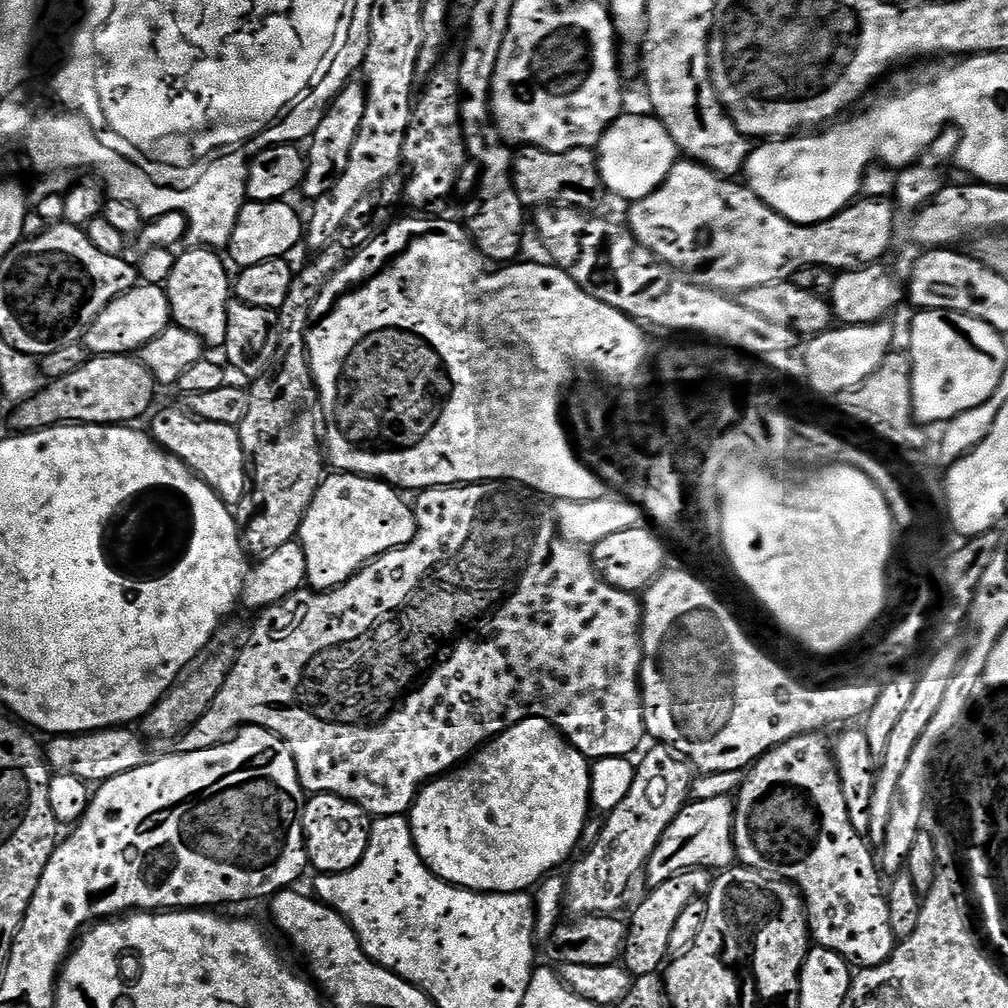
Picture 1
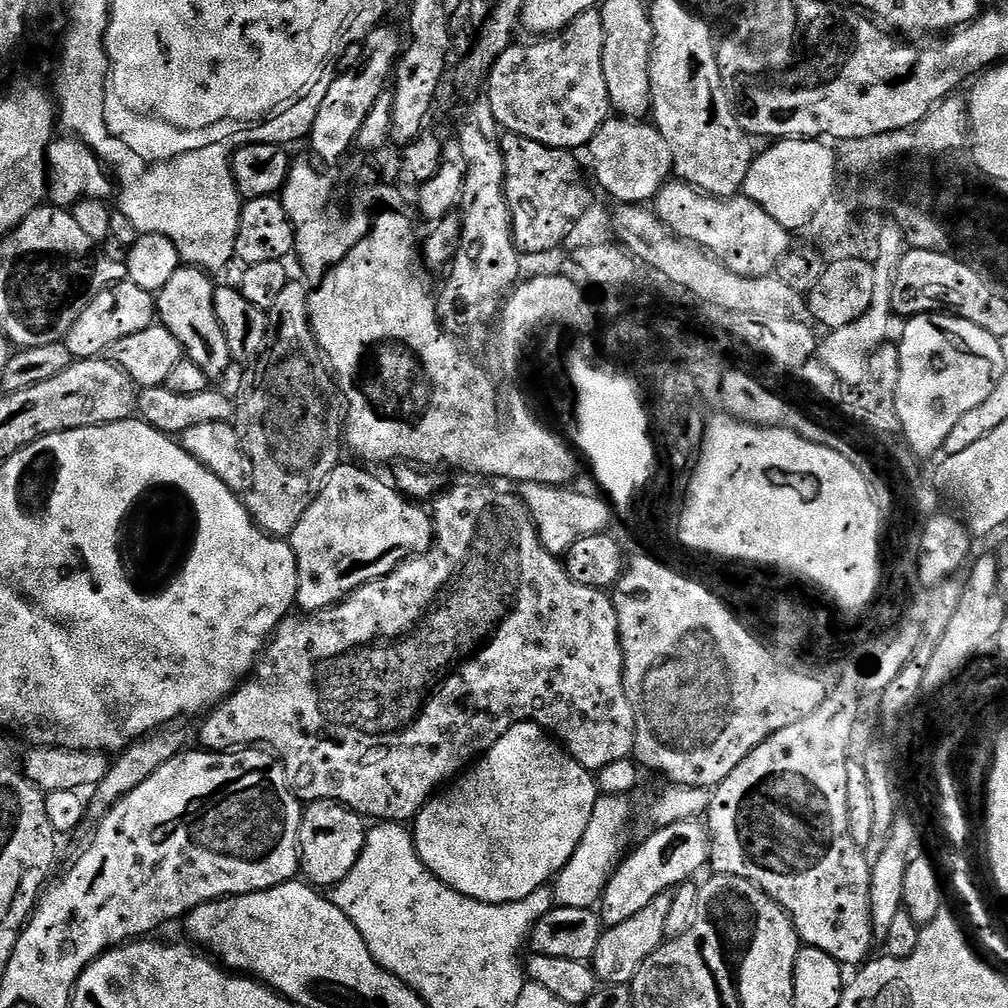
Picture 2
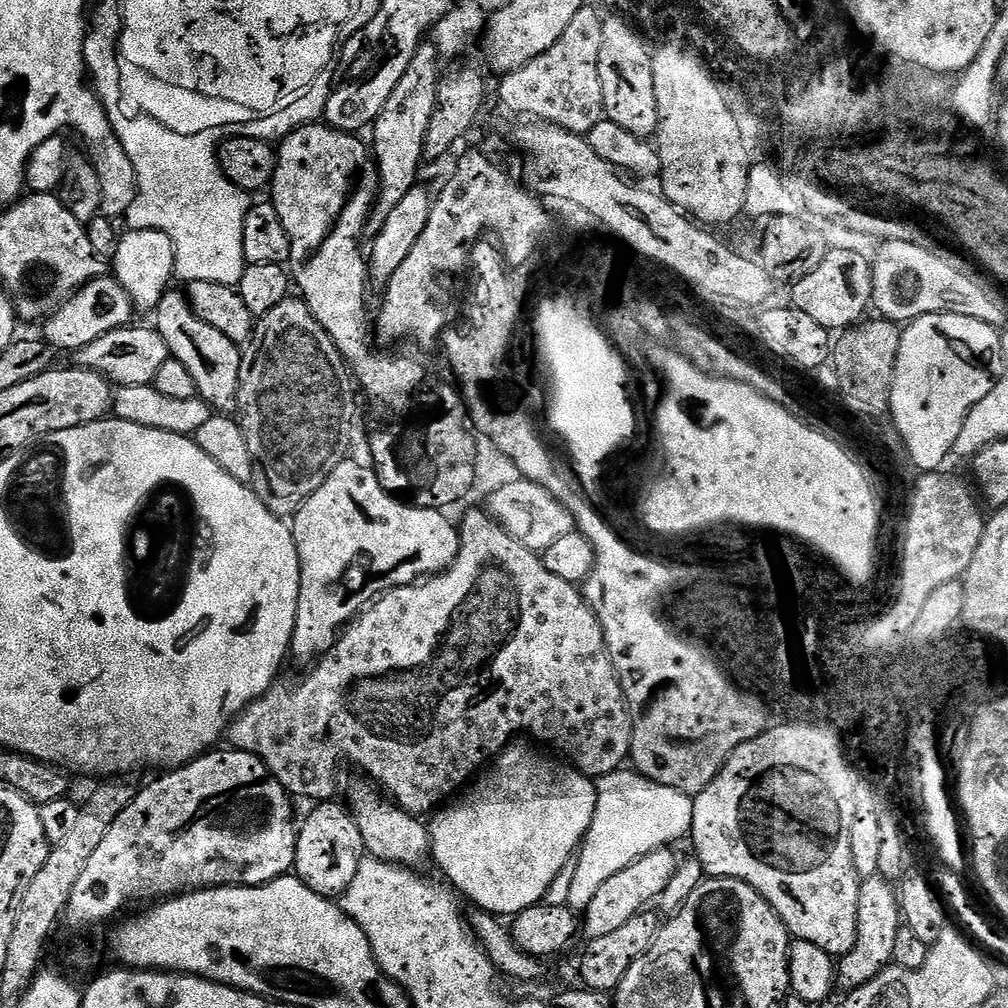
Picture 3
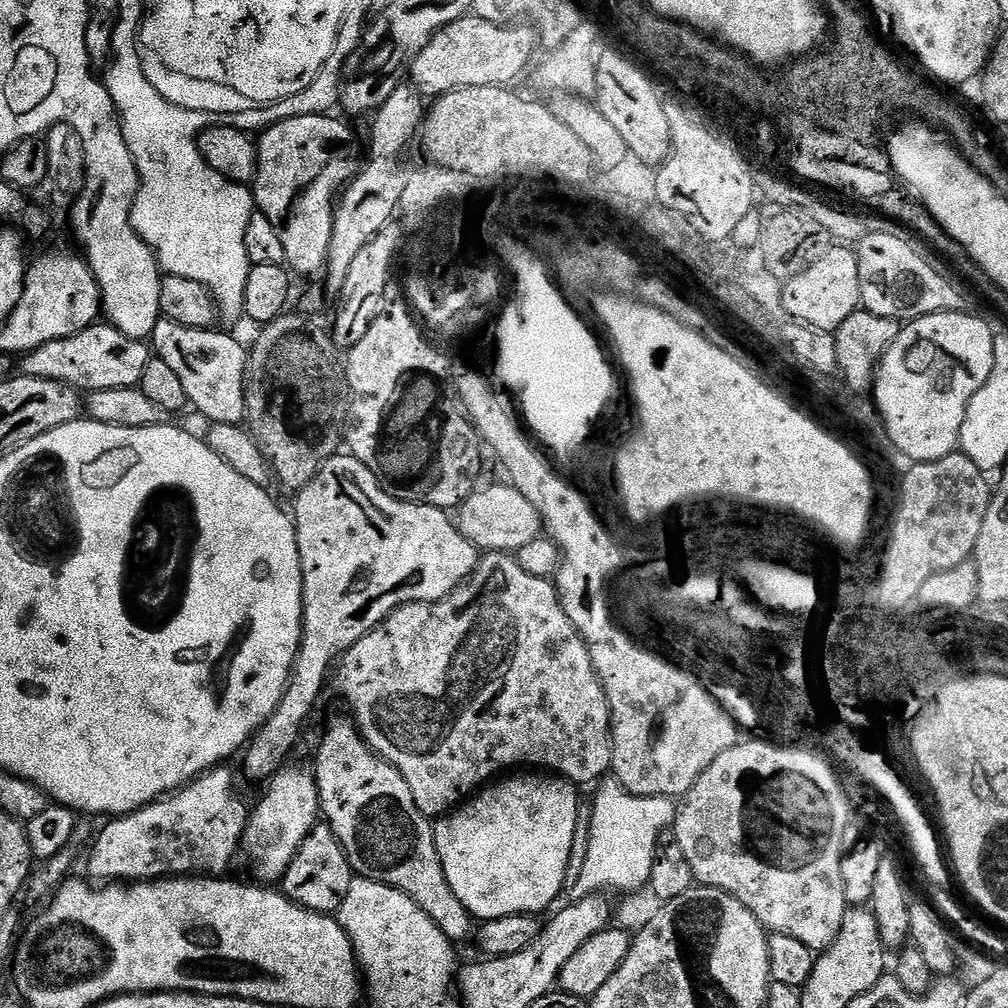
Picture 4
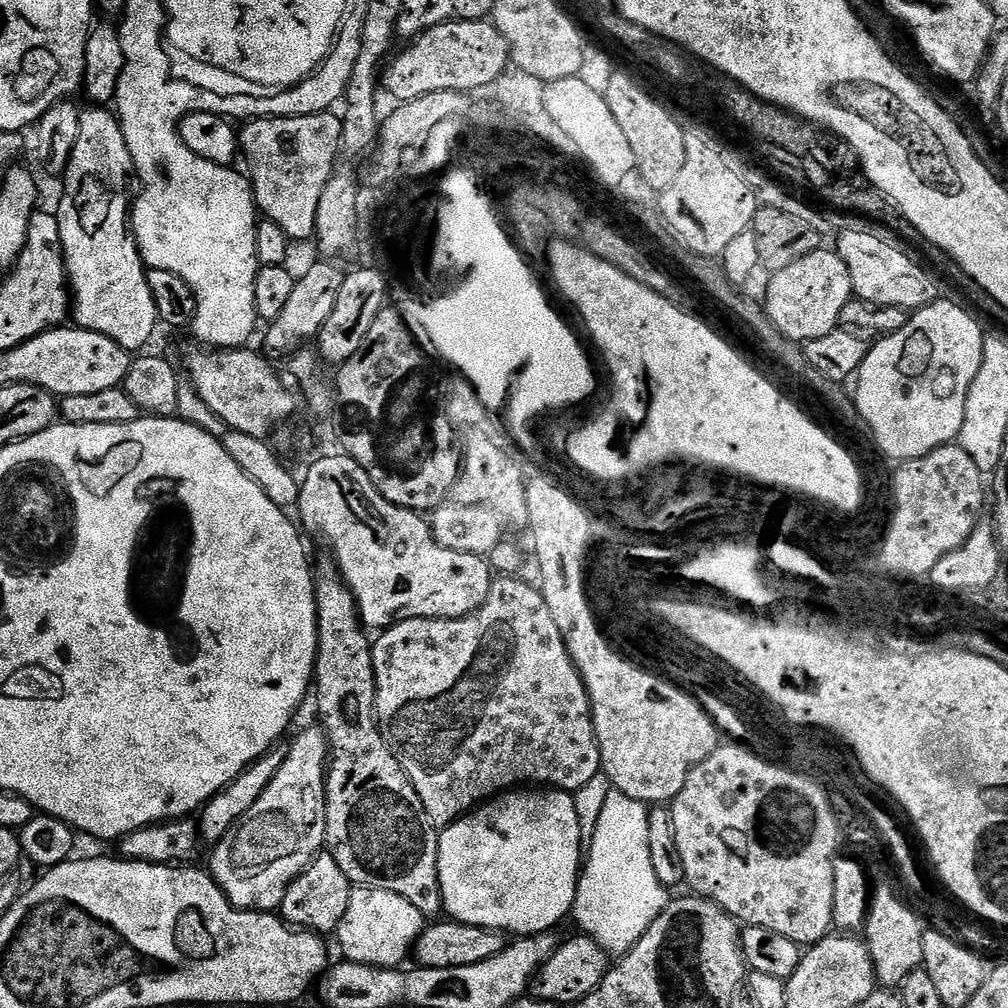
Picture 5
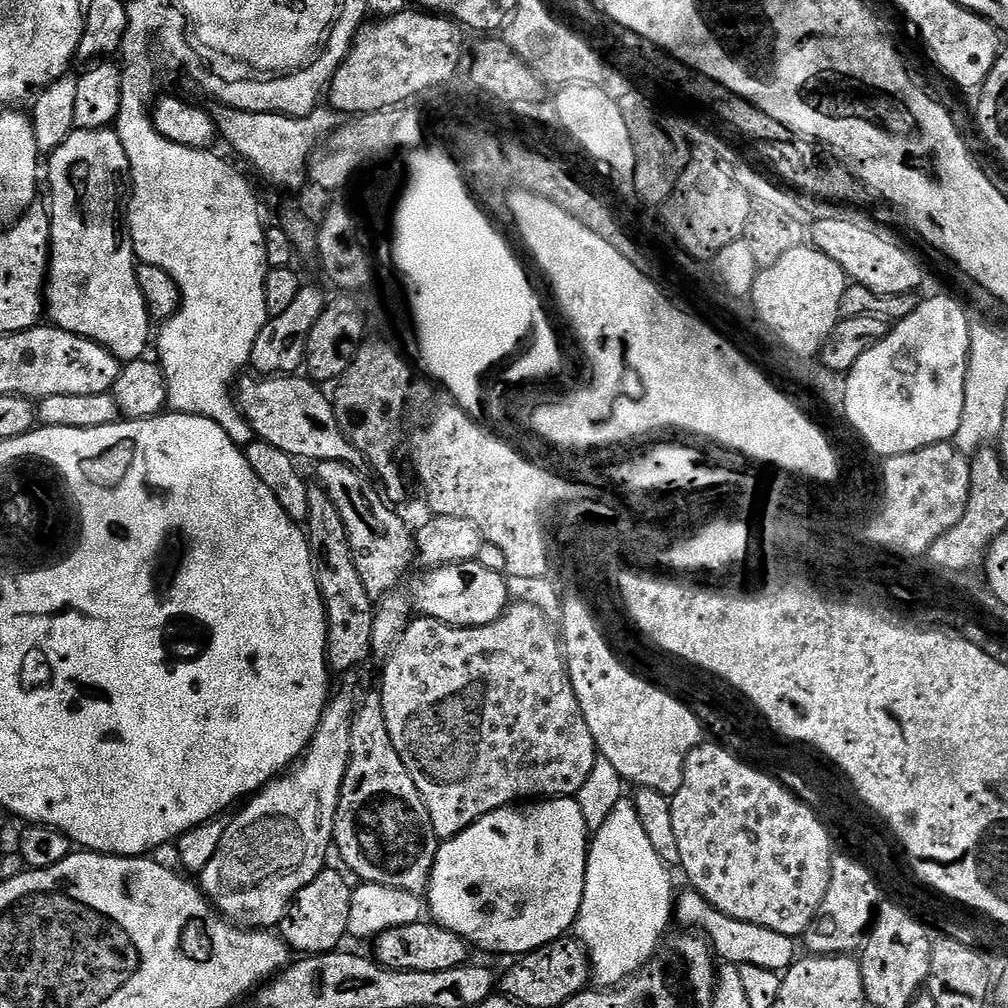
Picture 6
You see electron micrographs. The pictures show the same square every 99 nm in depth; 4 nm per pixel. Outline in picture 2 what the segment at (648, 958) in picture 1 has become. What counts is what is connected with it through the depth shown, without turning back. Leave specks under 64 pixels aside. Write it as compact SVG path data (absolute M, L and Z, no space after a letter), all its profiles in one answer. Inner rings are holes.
M663 892L646 906L646 910L638 910L634 918L626 918L626 922L618 922L605 927L604 934L598 942L598 950L590 961L596 972L596 979L604 986L628 986L632 979L642 970L642 962L654 954L666 939L666 918L670 914L672 892Z

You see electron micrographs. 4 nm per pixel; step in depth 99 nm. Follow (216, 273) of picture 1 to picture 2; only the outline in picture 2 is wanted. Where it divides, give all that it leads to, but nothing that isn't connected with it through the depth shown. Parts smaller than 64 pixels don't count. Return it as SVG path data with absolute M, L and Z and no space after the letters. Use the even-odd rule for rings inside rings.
M181 266L162 286L155 302L159 323L168 328L174 338L178 338L187 359L198 362L198 366L202 366L202 370L209 377L216 378L227 370L232 360L231 352L227 348L227 336L223 332L223 326L217 323L215 310L207 299L188 300L188 292L211 293L214 288L212 280L213 277L202 268Z

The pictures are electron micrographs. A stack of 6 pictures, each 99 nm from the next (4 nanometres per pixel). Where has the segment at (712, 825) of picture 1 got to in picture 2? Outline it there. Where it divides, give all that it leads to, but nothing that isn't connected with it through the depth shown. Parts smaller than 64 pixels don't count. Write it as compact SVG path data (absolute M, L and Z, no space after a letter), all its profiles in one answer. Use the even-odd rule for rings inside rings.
M699 819L679 820L657 829L653 836L646 837L632 853L629 851L609 876L602 897L602 919L605 925L611 926L626 922L626 918L634 918L634 914L638 914L638 910L646 910L646 906L650 906L658 894L672 892L687 880L699 877L699 872L709 867L708 830Z

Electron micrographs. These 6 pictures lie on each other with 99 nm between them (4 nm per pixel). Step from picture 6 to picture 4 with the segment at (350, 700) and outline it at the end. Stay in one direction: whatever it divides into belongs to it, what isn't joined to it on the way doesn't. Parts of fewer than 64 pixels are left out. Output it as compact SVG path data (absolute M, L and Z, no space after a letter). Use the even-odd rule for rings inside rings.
M285 767L267 781L264 797L257 808L251 809L248 825L244 828L242 856L248 859L252 872L259 883L272 886L283 881L284 872L288 868L296 852L300 849L304 838L321 819L320 791L316 785L315 775L304 768Z

